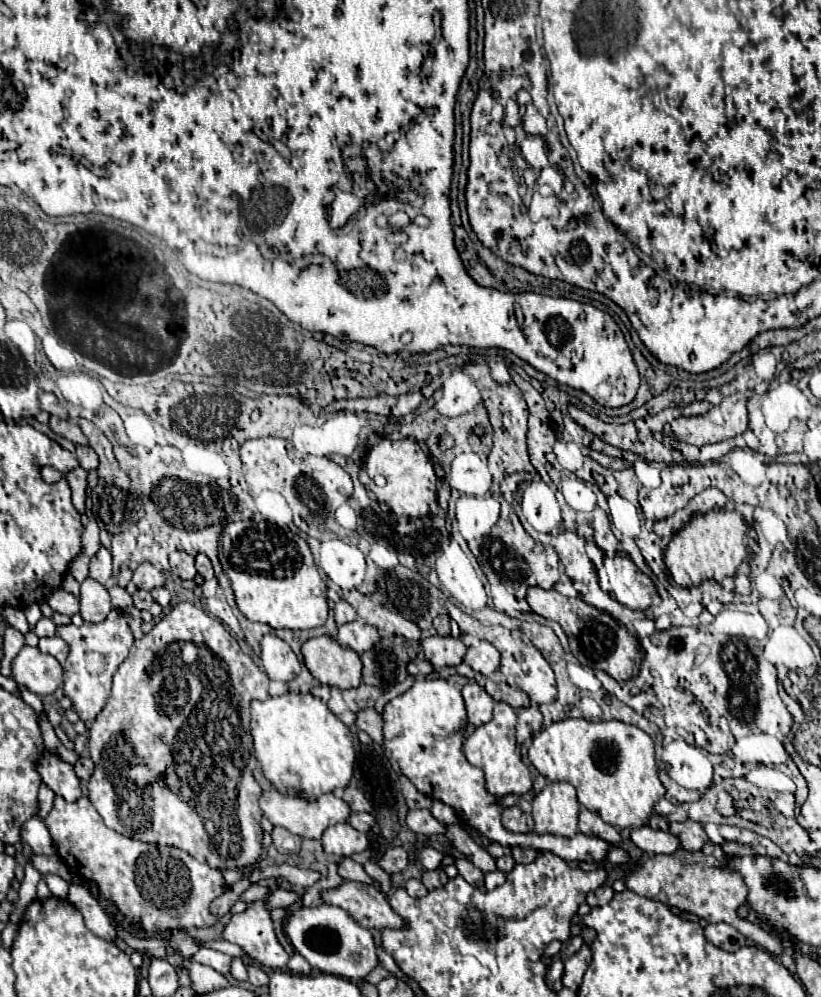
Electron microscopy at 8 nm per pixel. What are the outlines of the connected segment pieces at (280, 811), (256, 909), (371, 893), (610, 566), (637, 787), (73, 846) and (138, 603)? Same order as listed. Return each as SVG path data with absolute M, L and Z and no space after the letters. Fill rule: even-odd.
M271 789L271 791L265 791L259 799L259 807L263 811L263 815L273 823L273 825L281 825L285 827L287 831L295 833L295 835L301 835L301 837L309 837L309 839L321 839L323 831L329 827L329 825L335 825L335 823L343 823L347 821L351 809L345 801L341 801L337 795L333 793L325 793L321 795L319 799L311 801L311 799L305 799L305 797L299 797L299 795L289 795L289 793L281 793L277 789Z
M265 899L255 901L243 913L233 915L225 925L223 939L243 947L251 959L271 969L285 967L289 961L289 955L275 937L269 911L265 909Z
M345 881L339 887L325 889L321 893L323 903L341 907L347 911L361 927L367 929L385 929L385 927L401 927L403 921L387 903L387 897L375 889L373 885L351 883Z
M625 553L611 559L607 557L597 573L601 589L629 609L645 611L657 595L653 581L641 573Z
M563 719L543 729L529 747L529 759L535 769L549 781L567 781L577 789L577 799L583 807L597 813L605 823L613 827L641 827L649 823L655 803L665 797L665 787L657 777L655 743L639 727L621 721L587 721L587 719Z
M55 797L45 825L55 841L57 853L85 881L95 883L99 895L111 901L129 925L137 925L145 933L169 933L175 929L205 929L219 923L217 915L175 915L175 909L209 909L211 901L225 893L225 877L219 869L195 861L189 853L143 843L105 827L101 815L87 797L67 803ZM149 915L149 917L147 917Z
M145 589L137 591L137 593L133 595L133 601L135 601L135 607L137 607L139 611L143 611L143 609L149 609L149 607L151 607L151 603L153 603L153 599L151 599L151 593L149 593L149 591L145 591Z

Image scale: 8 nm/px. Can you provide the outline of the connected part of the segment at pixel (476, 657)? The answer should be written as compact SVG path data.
M465 637L467 643L467 655L465 655L465 663L473 669L479 671L481 675L491 675L499 669L499 661L501 655L497 651L497 647L489 641L481 641L475 637Z

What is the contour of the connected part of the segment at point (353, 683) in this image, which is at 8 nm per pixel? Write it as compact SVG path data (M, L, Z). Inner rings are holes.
M333 637L307 639L301 647L311 675L329 687L353 689L361 683L361 659L355 651L343 649Z

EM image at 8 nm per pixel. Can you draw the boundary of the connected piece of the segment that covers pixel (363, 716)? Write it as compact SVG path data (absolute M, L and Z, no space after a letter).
M365 709L357 713L357 727L365 731L373 741L381 743L381 729L383 729L383 717L375 709Z

